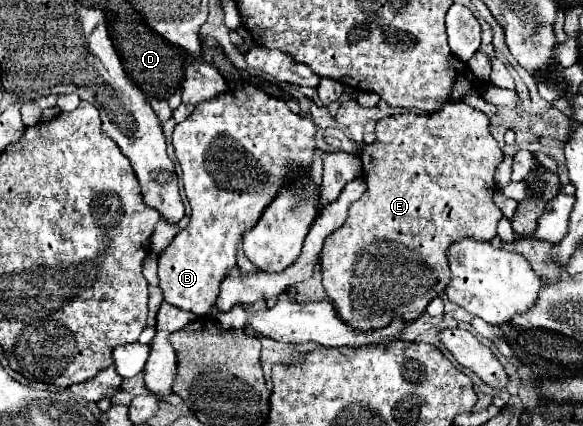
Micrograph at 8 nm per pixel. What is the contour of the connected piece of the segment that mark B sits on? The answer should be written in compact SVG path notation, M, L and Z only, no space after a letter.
M255 86L235 88L209 102L203 102L183 122L195 122L195 142L183 142L181 158L183 186L191 204L191 220L187 228L181 230L159 254L159 288L163 290L165 302L195 316L205 316L215 306L221 280L235 266L237 240L245 230L257 224L259 216L287 178L283 174L283 166L311 166L317 126L309 118L293 114L283 100L277 100Z

